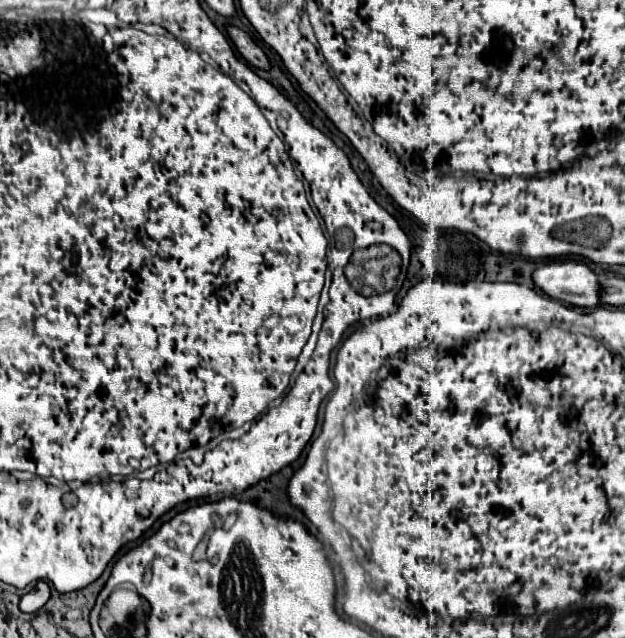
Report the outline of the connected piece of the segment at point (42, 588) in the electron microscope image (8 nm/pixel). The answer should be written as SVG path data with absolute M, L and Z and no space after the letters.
M39 581L29 593L25 593L21 597L21 605L19 607L21 607L23 613L35 613L49 601L49 597L51 597L49 585L45 581Z

